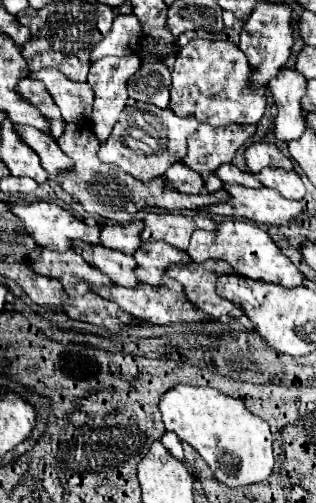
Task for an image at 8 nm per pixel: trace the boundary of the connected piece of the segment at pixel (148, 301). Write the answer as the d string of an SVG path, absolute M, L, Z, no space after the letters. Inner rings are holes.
M162 276L162 284L152 286L152 284L136 284L134 288L124 288L124 286L100 286L98 288L98 296L118 304L124 312L132 314L134 318L142 320L142 322L150 322L150 324L172 324L172 322L202 322L206 320L204 312L200 312L192 302L184 300L184 292L182 286L168 278Z

